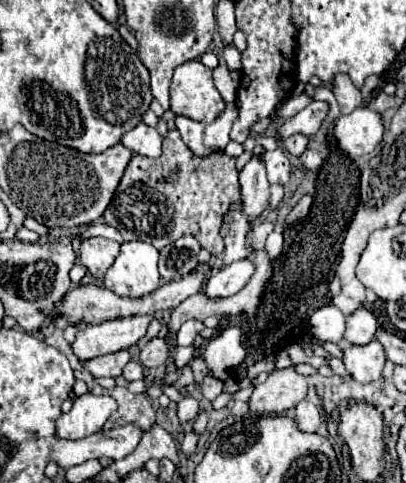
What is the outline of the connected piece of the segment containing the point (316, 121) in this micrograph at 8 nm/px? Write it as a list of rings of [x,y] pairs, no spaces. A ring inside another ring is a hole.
[[[312,101],[298,115],[294,115],[292,119],[288,119],[282,125],[276,127],[276,139],[284,141],[284,139],[288,139],[290,135],[296,135],[296,133],[302,133],[302,135],[310,137],[320,129],[326,115],[328,115],[328,103]]]

